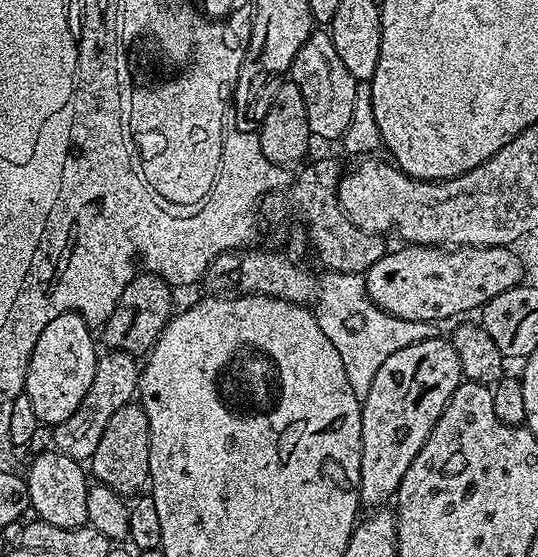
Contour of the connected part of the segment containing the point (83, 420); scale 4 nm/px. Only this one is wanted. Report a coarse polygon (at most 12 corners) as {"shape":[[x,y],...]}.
{"shape":[[103,351],[54,448],[89,461],[112,414],[135,399],[140,364]]}

